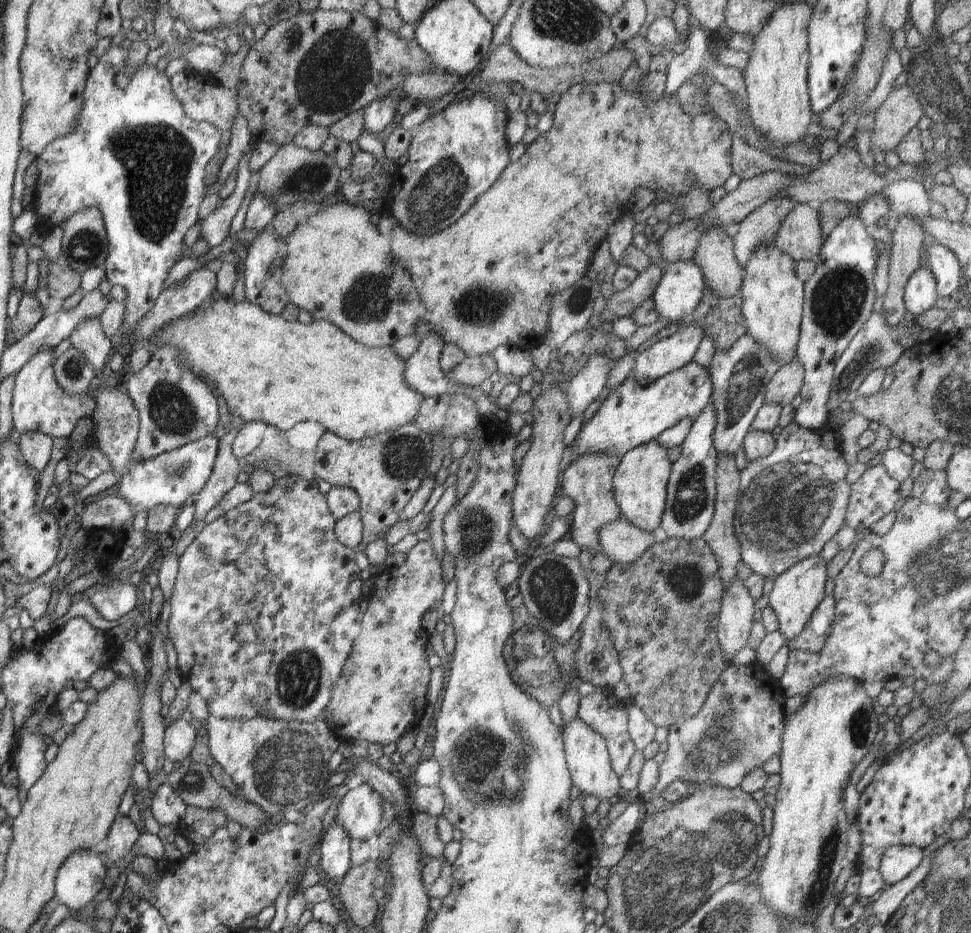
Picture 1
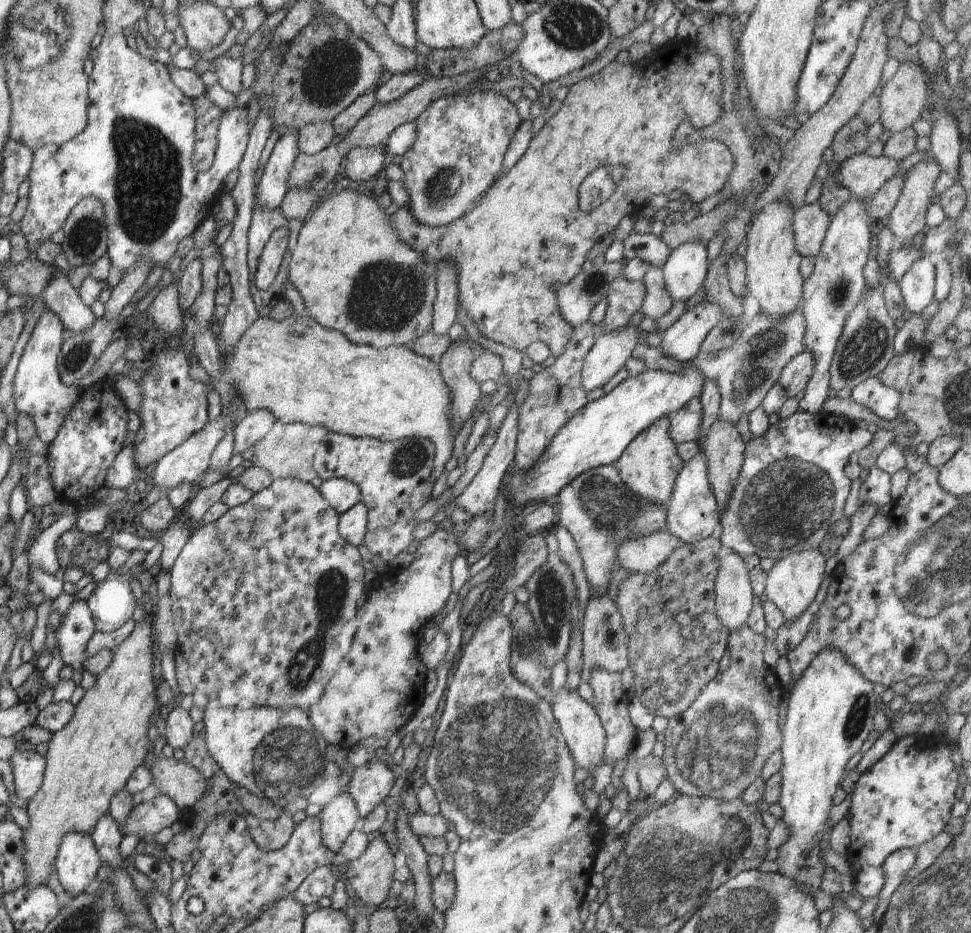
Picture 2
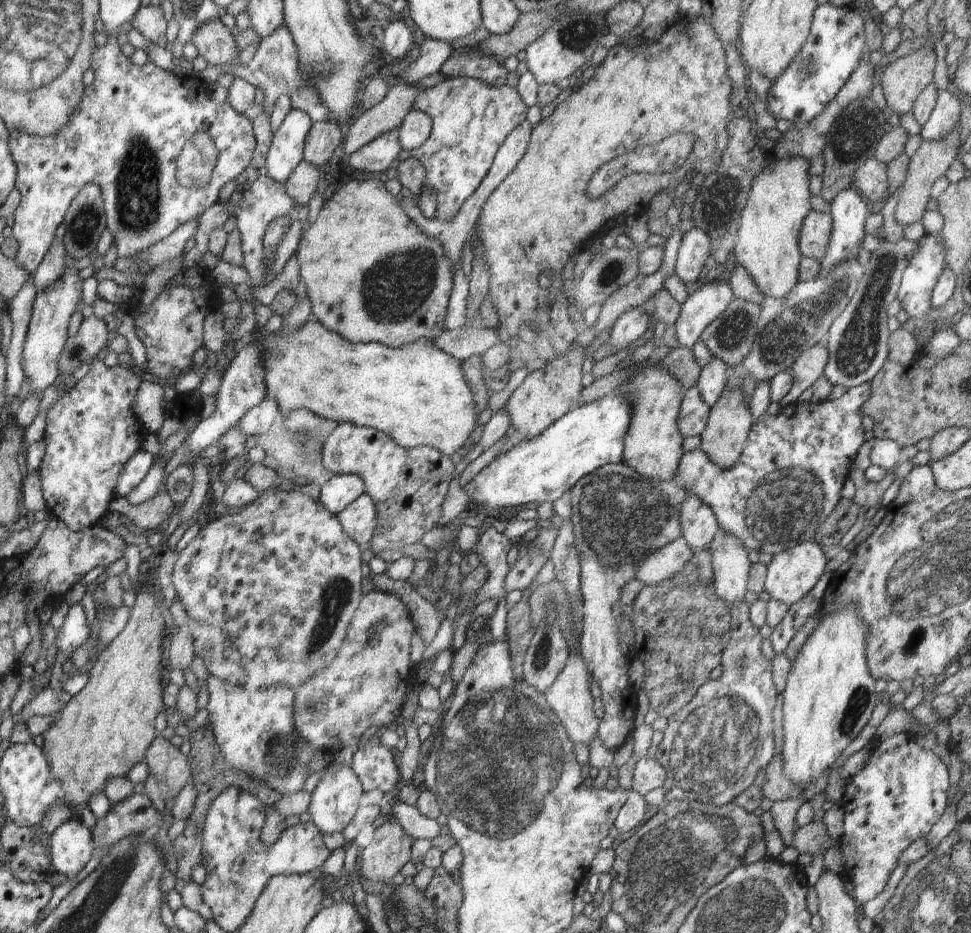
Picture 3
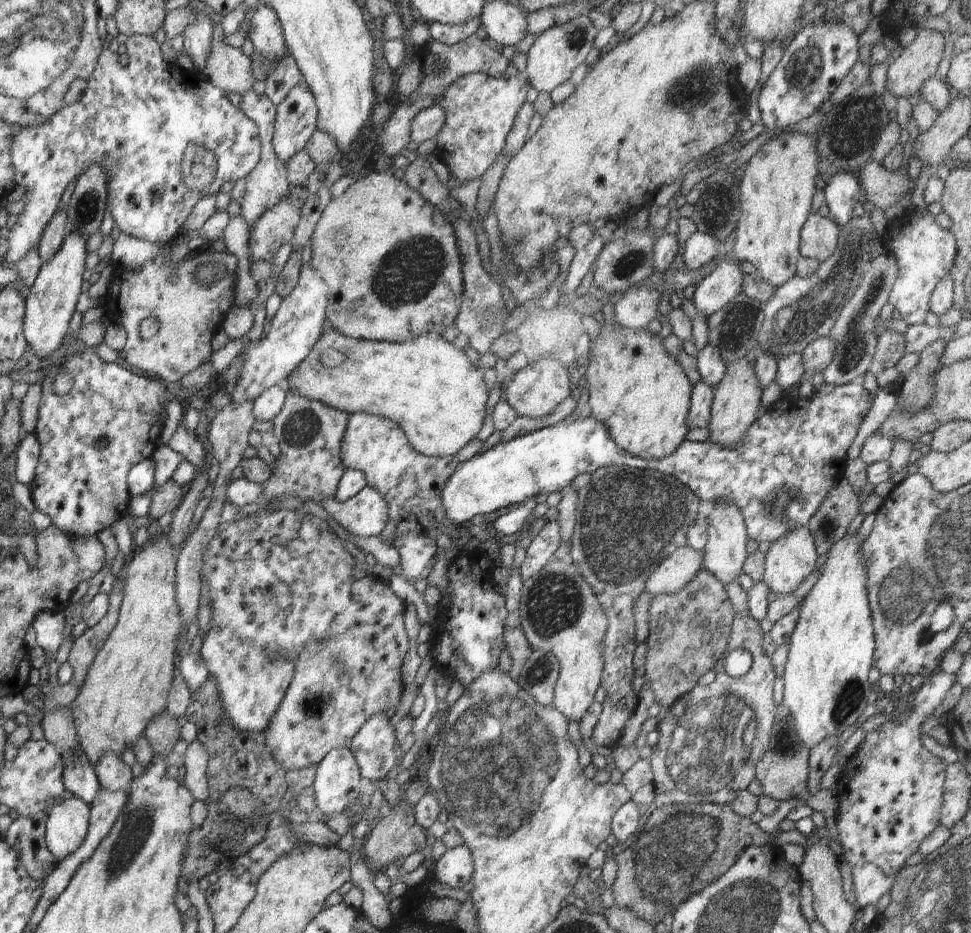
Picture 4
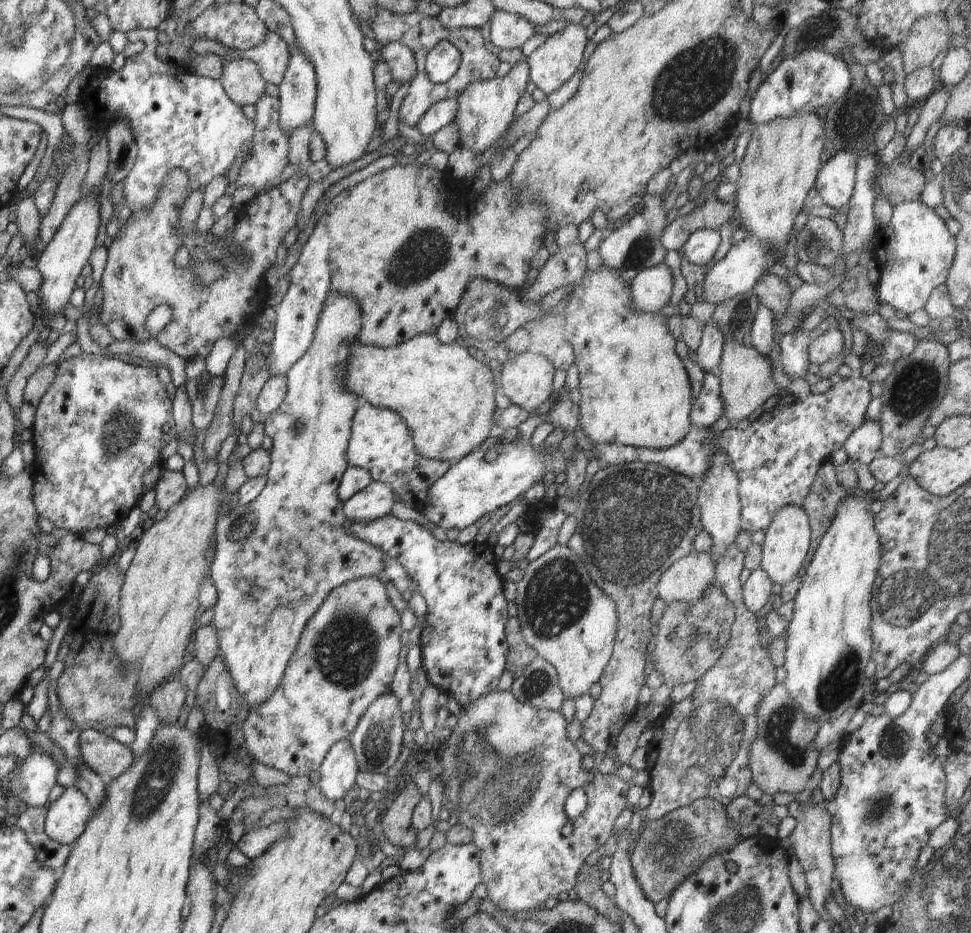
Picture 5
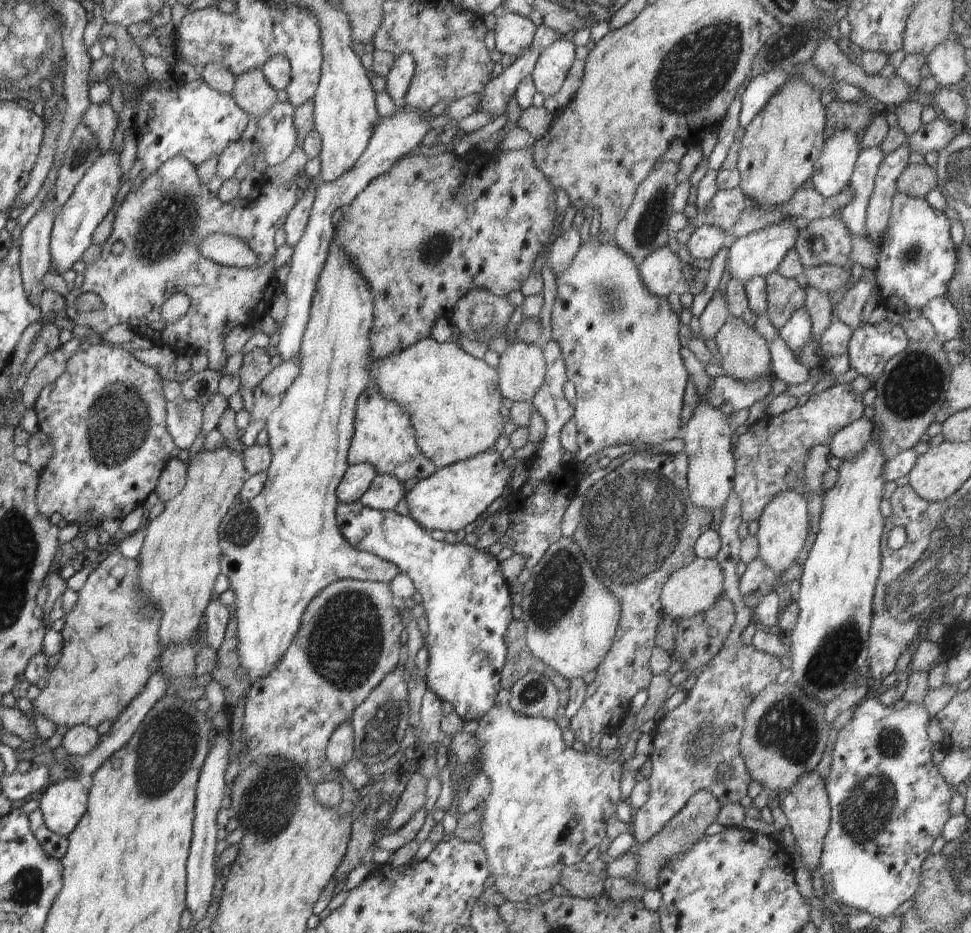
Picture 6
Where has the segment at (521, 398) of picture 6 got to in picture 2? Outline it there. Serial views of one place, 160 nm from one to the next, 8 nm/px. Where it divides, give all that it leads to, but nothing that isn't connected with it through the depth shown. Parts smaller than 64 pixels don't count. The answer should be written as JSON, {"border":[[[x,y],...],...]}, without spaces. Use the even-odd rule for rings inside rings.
{"border":[[[592,322],[575,327],[572,338],[566,346],[566,350],[550,368],[544,368],[542,372],[534,374],[530,378],[530,388],[524,398],[524,402],[518,410],[518,438],[515,453],[515,466],[520,472],[528,472],[544,454],[550,440],[558,434],[558,430],[588,404],[587,393],[580,386],[581,371],[584,367],[584,358],[592,349],[595,342],[594,325]]]}

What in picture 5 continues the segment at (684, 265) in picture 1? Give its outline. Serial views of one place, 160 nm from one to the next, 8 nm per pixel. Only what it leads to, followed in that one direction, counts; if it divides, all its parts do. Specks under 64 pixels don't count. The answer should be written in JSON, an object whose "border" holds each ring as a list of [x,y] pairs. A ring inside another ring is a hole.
{"border":[[[698,229],[693,232],[682,248],[682,256],[692,264],[711,264],[720,246],[720,233],[714,229]]]}

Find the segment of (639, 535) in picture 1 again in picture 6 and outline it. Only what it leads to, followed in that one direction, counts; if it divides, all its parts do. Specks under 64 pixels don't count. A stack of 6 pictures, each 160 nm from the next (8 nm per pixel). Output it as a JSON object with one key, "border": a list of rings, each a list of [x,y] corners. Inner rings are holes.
{"border":[[[697,557],[688,566],[673,572],[662,587],[660,600],[664,614],[678,622],[708,611],[724,596],[723,580],[724,573],[715,558],[704,560]]]}

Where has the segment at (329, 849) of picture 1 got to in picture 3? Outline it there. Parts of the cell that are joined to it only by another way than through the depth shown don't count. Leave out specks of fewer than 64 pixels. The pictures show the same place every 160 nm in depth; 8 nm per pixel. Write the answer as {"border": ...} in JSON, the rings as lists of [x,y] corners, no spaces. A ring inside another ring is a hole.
{"border":[[[340,764],[328,765],[320,778],[320,783],[311,793],[309,812],[311,822],[324,834],[341,832],[350,824],[359,808],[360,798],[363,794],[358,776],[352,772],[351,766]]]}

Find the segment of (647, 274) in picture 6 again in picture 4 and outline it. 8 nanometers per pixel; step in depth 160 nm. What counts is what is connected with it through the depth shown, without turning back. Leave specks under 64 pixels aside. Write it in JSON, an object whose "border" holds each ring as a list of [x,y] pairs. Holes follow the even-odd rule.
{"border":[[[632,286],[614,304],[615,320],[630,330],[646,329],[648,324],[659,317],[658,303],[661,292],[650,286]]]}

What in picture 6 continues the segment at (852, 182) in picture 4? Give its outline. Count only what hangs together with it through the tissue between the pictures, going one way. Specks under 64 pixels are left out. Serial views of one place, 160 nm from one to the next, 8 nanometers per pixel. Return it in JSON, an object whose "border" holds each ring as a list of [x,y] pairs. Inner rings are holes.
{"border":[[[849,128],[836,130],[825,143],[814,163],[812,186],[823,197],[838,194],[849,184],[860,152],[857,134]]]}

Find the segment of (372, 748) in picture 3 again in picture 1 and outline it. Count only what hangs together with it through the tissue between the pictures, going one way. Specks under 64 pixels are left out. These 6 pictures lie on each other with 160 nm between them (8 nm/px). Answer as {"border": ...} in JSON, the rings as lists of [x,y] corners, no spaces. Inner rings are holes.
{"border":[[[362,783],[338,800],[335,821],[348,832],[351,840],[367,842],[385,826],[382,802],[378,792]]]}

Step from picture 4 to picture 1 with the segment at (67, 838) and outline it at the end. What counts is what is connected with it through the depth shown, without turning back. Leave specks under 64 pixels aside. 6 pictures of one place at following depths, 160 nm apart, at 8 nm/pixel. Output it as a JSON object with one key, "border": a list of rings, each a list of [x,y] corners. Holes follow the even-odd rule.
{"border":[[[94,849],[74,850],[58,870],[55,897],[60,908],[77,912],[100,893],[108,868]]]}

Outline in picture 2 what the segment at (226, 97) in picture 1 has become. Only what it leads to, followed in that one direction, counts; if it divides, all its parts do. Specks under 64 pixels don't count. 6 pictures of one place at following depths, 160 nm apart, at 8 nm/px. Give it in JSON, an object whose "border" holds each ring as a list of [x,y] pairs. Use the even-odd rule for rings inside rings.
{"border":[[[206,92],[202,96],[192,98],[192,108],[195,114],[196,144],[192,154],[192,164],[199,172],[206,172],[212,167],[218,145],[218,126],[224,110],[218,108]]]}

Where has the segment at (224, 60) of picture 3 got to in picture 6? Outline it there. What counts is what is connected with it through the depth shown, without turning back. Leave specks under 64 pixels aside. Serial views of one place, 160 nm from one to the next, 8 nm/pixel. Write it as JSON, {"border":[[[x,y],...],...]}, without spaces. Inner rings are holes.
{"border":[[[256,69],[235,76],[231,97],[250,118],[262,118],[278,102],[277,92],[268,84],[264,73]]]}

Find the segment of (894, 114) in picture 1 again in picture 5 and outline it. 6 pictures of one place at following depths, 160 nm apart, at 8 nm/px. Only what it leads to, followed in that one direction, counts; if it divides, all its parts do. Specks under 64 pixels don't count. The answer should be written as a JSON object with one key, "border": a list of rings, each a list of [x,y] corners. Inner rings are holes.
{"border":[[[944,14],[918,18],[903,45],[906,76],[918,68],[931,67],[938,54],[951,46],[952,37]]]}

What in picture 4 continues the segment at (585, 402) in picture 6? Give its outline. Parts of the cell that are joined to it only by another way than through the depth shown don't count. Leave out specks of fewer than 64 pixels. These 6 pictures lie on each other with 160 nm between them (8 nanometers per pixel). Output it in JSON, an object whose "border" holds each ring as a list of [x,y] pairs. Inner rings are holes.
{"border":[[[612,318],[611,322],[600,325],[596,340],[590,344],[588,368],[585,378],[590,388],[588,396],[591,416],[606,424],[608,434],[614,438],[614,442],[628,454],[640,458],[640,460],[661,461],[674,454],[680,444],[685,442],[688,435],[686,418],[690,411],[691,391],[693,386],[686,377],[680,364],[674,356],[670,356],[662,346],[663,339],[659,335],[651,333],[648,329],[626,329]]]}

